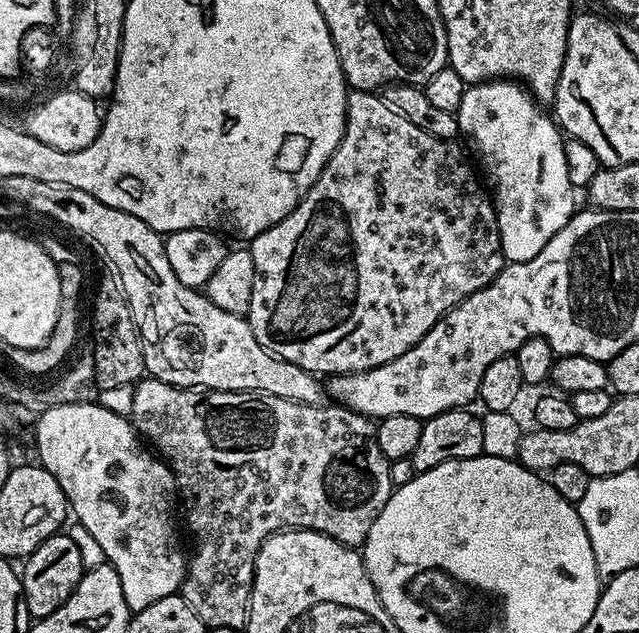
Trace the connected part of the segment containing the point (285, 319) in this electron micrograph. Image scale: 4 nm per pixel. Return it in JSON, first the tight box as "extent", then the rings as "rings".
{"extent":[248,90,505,377],"rings":[[[350,90],[345,98],[345,131],[341,135],[335,153],[327,161],[323,173],[311,185],[311,189],[271,229],[259,233],[251,241],[253,260],[255,261],[255,285],[251,289],[251,305],[248,320],[255,341],[276,355],[278,359],[291,365],[299,365],[318,377],[330,375],[350,375],[356,371],[370,371],[379,365],[387,365],[401,357],[420,341],[449,310],[459,305],[471,293],[479,293],[492,279],[505,268],[505,254],[501,248],[497,208],[490,196],[481,188],[471,164],[461,152],[460,142],[436,139],[431,133],[423,133],[419,125],[411,125],[407,117],[395,113],[380,94],[371,91]]]}

